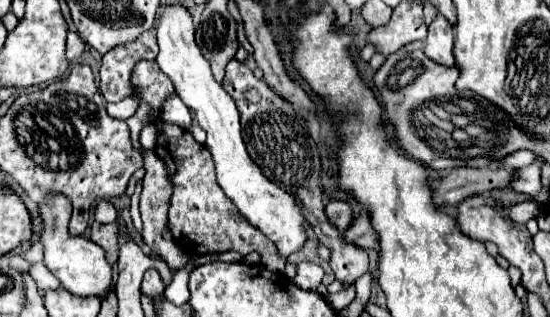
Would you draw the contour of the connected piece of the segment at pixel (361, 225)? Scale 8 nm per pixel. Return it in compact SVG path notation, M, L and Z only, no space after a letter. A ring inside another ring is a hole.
M366 210L360 212L360 216L352 222L352 226L346 232L342 232L342 236L346 242L352 242L366 250L378 246L378 234L374 232L374 228L370 224L370 212L366 212Z

